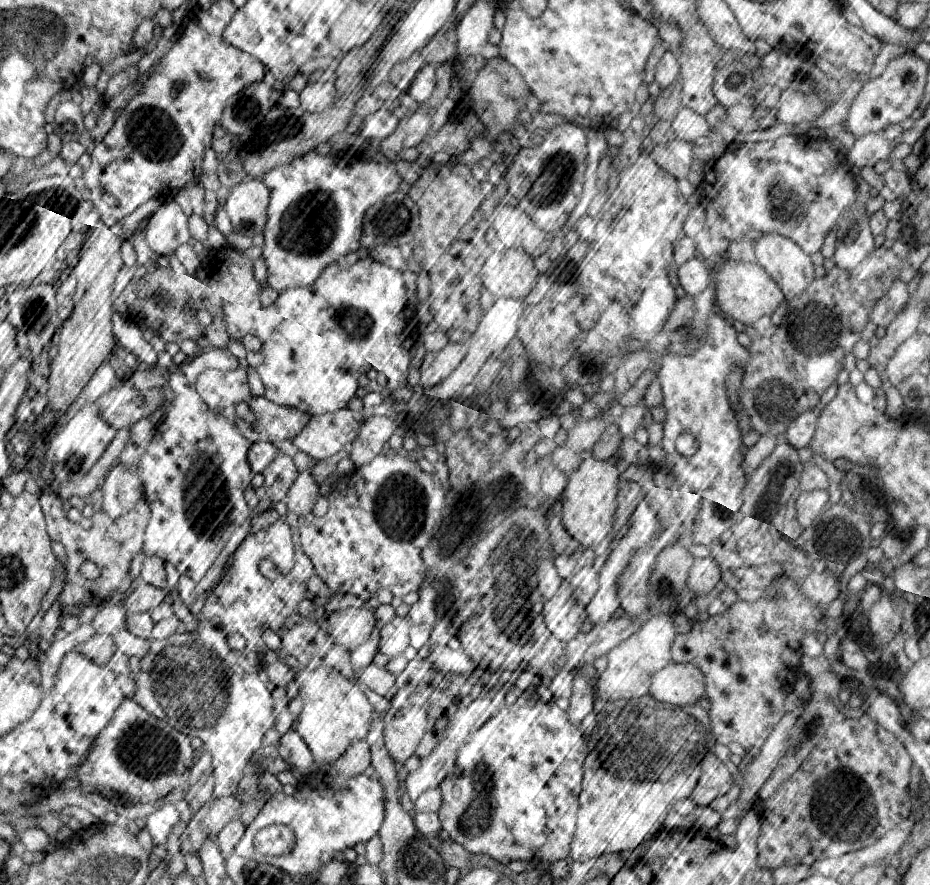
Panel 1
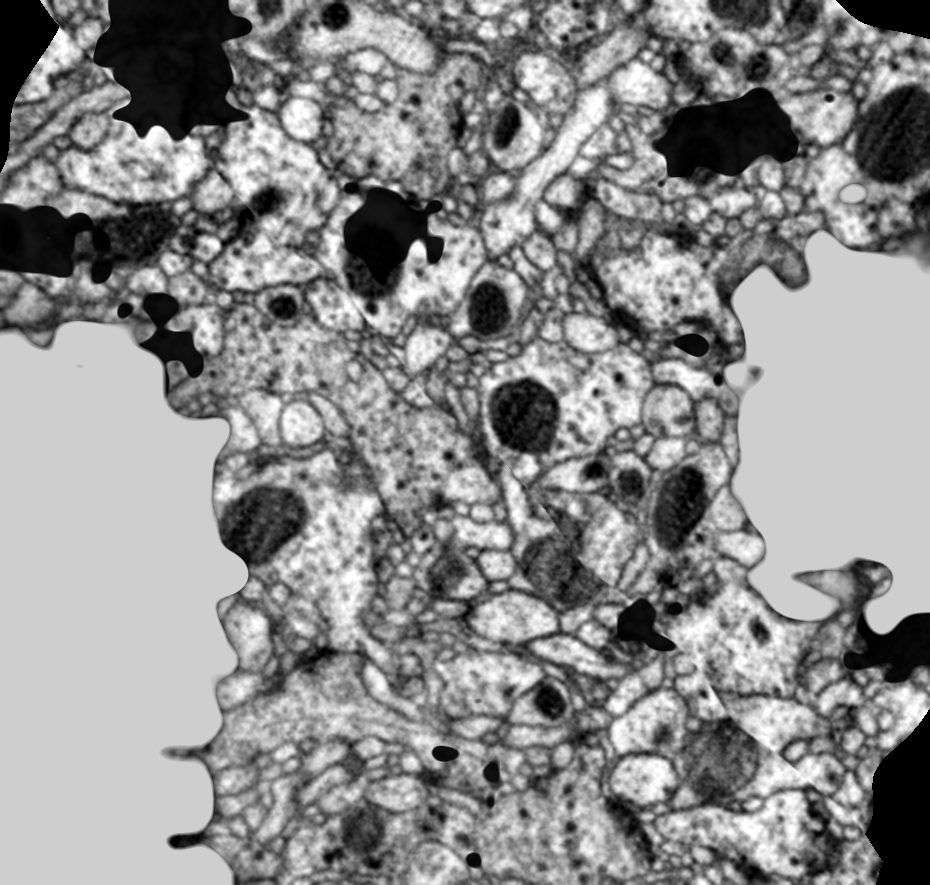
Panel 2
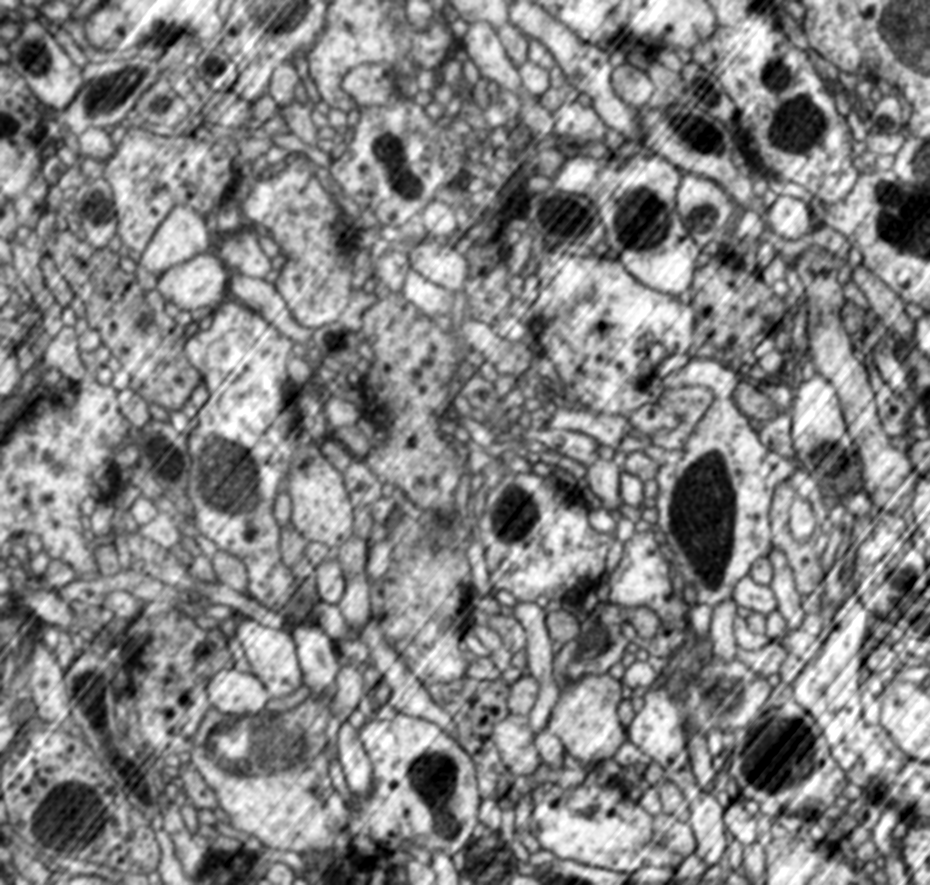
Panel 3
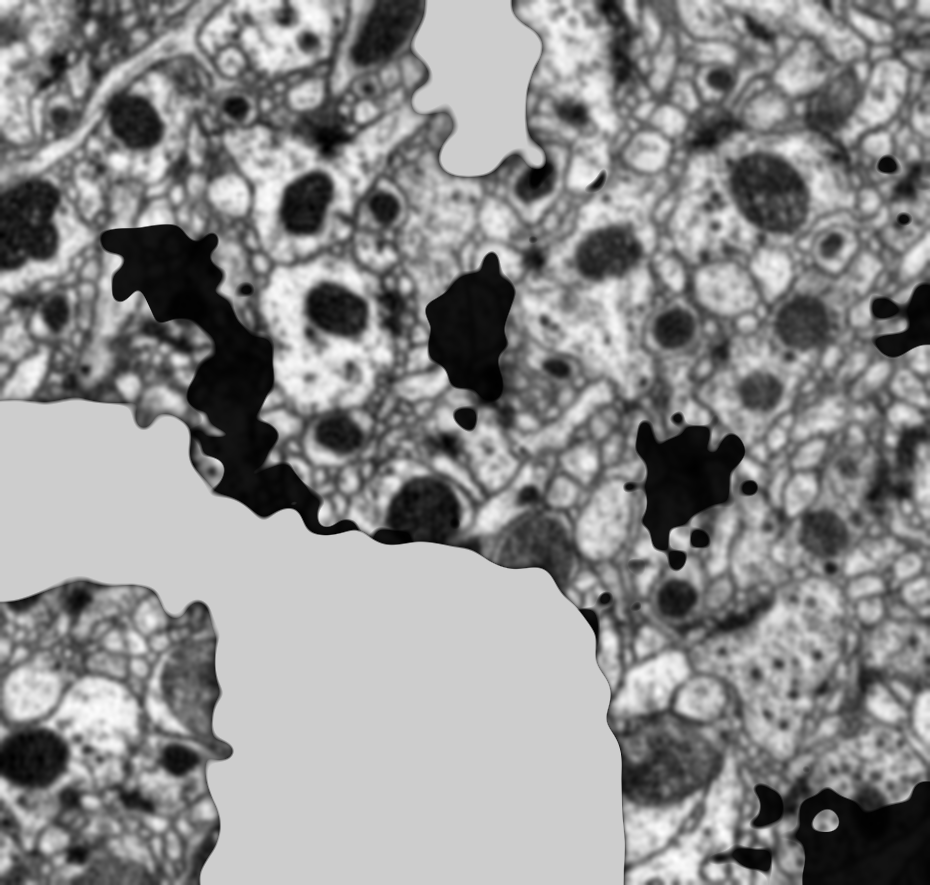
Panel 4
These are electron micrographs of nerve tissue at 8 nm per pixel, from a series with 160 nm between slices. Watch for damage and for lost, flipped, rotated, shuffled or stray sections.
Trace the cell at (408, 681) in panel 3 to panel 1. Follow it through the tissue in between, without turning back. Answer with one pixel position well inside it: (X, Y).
(440, 762)

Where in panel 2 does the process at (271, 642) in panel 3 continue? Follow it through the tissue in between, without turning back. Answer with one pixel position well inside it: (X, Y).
(657, 723)

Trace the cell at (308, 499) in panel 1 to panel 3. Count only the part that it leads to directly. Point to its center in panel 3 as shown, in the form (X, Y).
(604, 478)

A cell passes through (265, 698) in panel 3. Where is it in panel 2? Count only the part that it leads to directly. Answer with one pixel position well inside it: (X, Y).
(645, 779)

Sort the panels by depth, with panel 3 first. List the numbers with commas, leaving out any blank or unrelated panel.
3, 1, 4, 2

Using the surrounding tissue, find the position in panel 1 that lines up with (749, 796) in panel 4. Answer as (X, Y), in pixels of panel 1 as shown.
(731, 788)

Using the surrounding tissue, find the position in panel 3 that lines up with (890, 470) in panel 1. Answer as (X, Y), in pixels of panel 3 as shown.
(57, 462)

